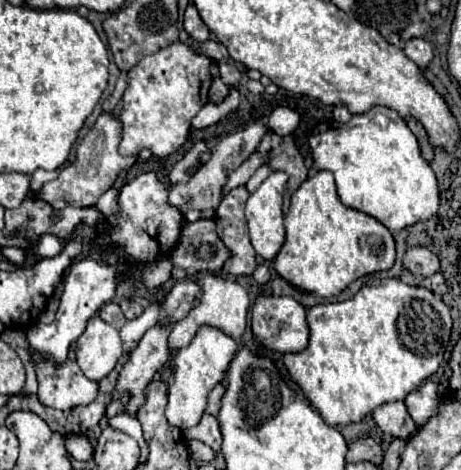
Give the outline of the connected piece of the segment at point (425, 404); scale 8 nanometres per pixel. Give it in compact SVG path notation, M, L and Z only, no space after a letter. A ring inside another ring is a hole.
M427 381L421 387L417 387L413 393L407 395L405 399L409 413L415 421L417 427L425 425L431 417L437 415L437 407L439 407L439 391L437 391L437 383Z

